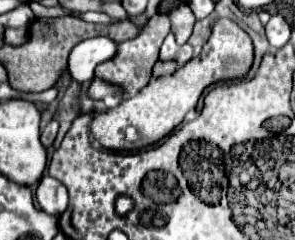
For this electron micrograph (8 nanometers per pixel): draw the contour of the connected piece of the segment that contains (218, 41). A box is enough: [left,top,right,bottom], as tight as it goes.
[90,19,254,151]

